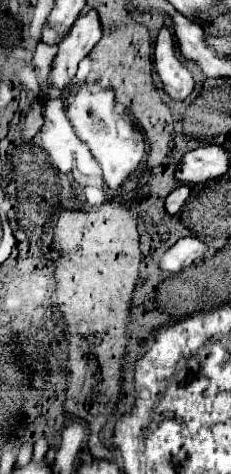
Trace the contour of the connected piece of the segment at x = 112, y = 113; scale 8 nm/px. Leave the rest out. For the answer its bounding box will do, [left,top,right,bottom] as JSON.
[75,82,145,190]

